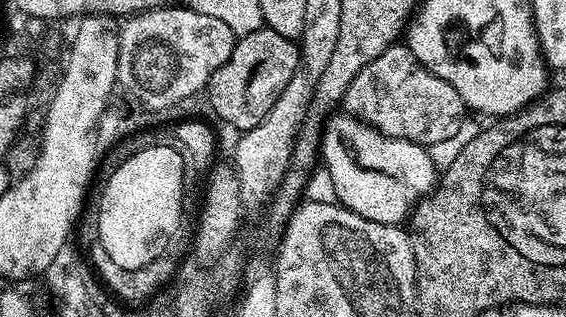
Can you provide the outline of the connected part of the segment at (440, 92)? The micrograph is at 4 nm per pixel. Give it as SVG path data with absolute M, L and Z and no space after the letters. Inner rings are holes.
M405 46L383 50L375 62L367 62L347 86L343 108L350 116L369 124L385 136L430 146L449 140L457 132L457 92L431 74Z

